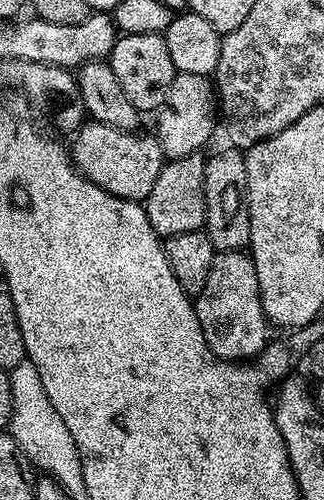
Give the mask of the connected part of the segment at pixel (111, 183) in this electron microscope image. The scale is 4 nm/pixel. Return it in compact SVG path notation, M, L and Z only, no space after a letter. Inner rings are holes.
M84 122L74 132L75 144L69 147L71 161L86 179L93 181L93 185L105 189L105 193L113 193L122 199L145 201L161 173L165 156L154 134L139 134L104 123Z

